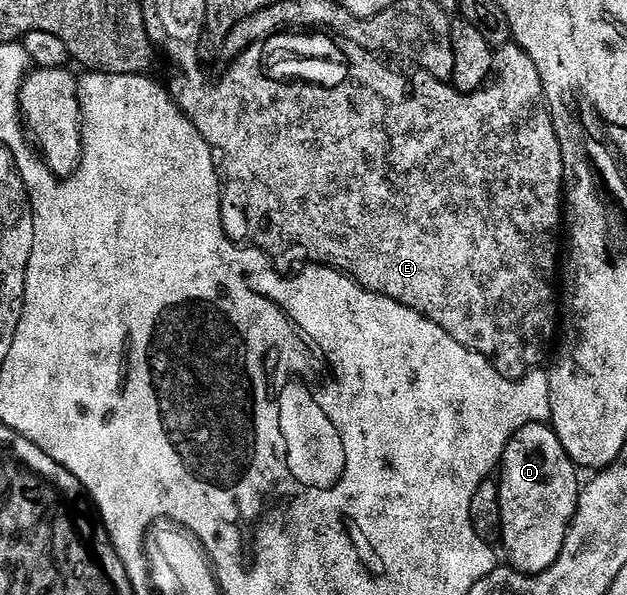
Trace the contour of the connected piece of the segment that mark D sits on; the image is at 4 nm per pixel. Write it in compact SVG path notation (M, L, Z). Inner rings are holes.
M549 423L524 426L508 442L506 453L502 455L498 480L502 515L501 547L506 548L506 556L510 559L507 560L509 567L515 572L523 572L526 576L538 576L544 570L553 568L556 558L560 558L560 550L564 546L567 534L570 533L570 523L574 521L578 509L578 475L579 469L564 450L560 438Z

